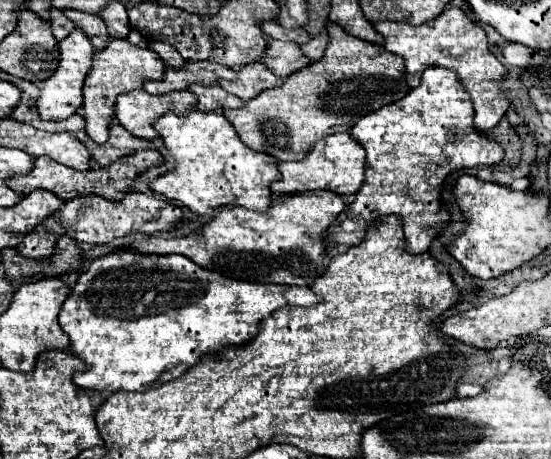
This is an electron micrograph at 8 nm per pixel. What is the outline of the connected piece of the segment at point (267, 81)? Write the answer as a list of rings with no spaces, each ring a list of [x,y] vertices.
[[[253,62],[247,66],[241,66],[237,70],[237,80],[223,80],[219,82],[223,90],[227,90],[229,94],[239,96],[241,100],[249,100],[253,96],[257,96],[259,92],[263,92],[265,88],[273,88],[279,86],[279,82],[283,82],[283,78],[275,76],[269,68],[265,68],[261,62]]]

